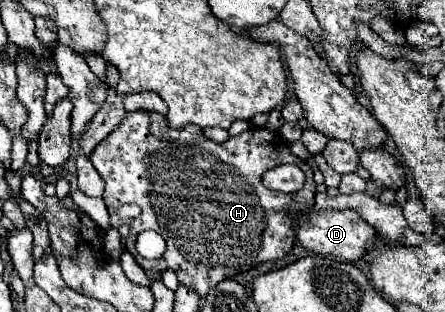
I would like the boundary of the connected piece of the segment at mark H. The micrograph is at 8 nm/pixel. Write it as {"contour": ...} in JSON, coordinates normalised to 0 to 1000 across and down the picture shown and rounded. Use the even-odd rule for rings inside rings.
{"contour":[[[288,359],[274,385],[265,417],[247,423],[234,442],[211,494],[207,526],[238,583],[238,609],[229,622],[238,667],[247,679],[247,718],[256,731],[288,718],[292,750],[283,763],[283,801],[306,827],[306,840],[324,865],[369,872],[391,865],[400,904],[418,923],[431,923],[445,949],[463,949],[472,923],[490,904],[526,891],[539,872],[575,859],[593,840],[616,840],[638,827],[665,769],[656,692],[643,692],[647,673],[661,686],[679,686],[692,673],[692,654],[706,660],[710,583],[701,577],[701,538],[683,526],[674,506],[656,500],[643,455],[629,442],[625,423],[607,423],[602,410],[557,410],[544,429],[512,442],[503,462],[485,462],[454,436],[445,404],[413,404],[409,417],[391,417],[373,404],[373,378],[355,359]],[[629,526],[665,526],[679,538],[688,564],[688,590],[665,622],[634,622],[593,603],[584,583],[589,558],[602,538]],[[274,654],[310,654],[319,686],[297,705],[274,705],[261,679]],[[324,737],[346,737],[369,750],[373,763],[373,808],[355,833],[324,833],[306,808],[306,756]]]}

